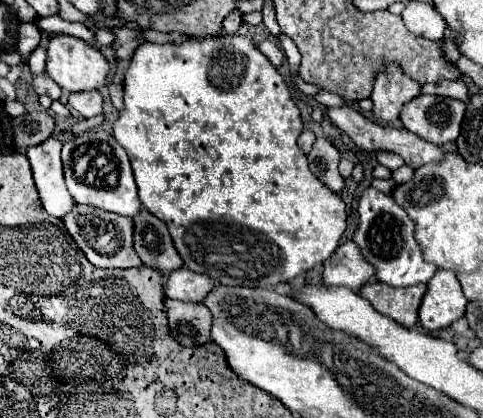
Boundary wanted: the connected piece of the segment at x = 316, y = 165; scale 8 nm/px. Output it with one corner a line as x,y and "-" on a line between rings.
317,138
313,144
311,152
307,154
309,158
309,168
311,172
335,194
343,192
345,180
341,178
337,164
339,164
339,150
327,140
327,138

